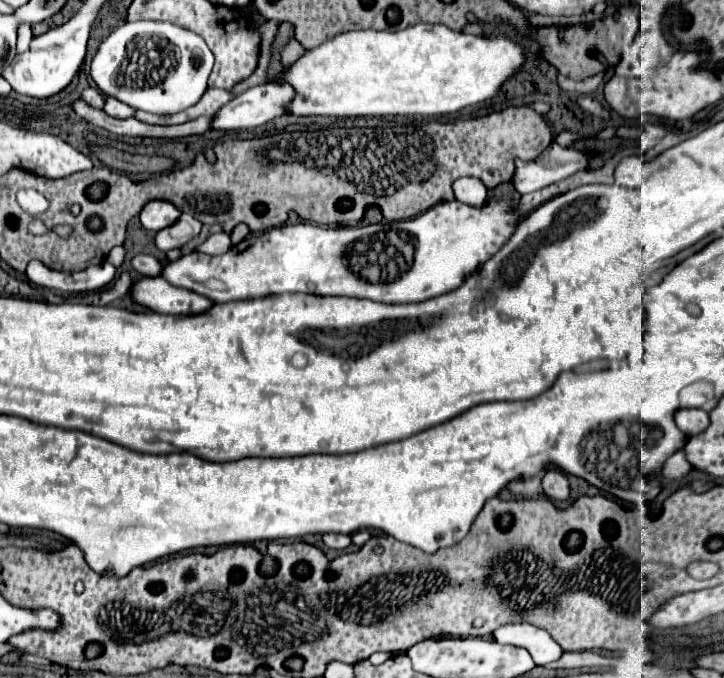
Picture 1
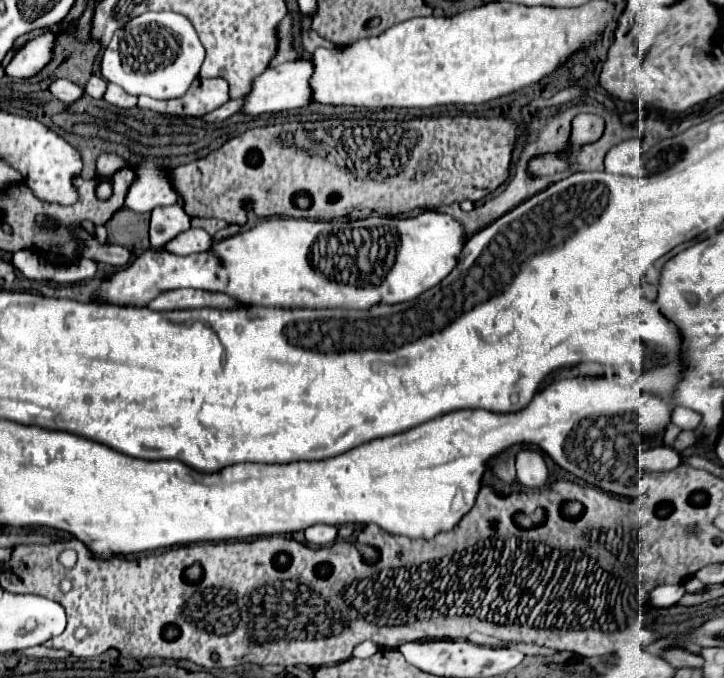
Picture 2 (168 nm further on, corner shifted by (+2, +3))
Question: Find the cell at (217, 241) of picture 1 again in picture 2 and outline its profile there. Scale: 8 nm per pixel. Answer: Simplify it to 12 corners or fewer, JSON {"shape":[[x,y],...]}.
{"shape":[[201,228],[175,236],[165,250],[173,254],[209,252],[213,236]]}

